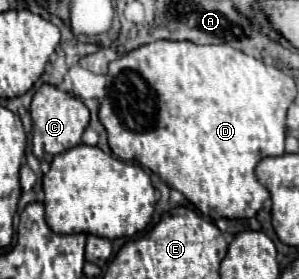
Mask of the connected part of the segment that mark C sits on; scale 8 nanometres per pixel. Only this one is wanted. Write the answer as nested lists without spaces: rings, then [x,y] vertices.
[[[44,83],[32,97],[30,115],[32,115],[32,125],[34,125],[34,139],[32,139],[34,155],[40,161],[48,161],[48,163],[52,161],[54,155],[80,145],[80,137],[90,121],[88,107],[80,99],[76,99],[74,95],[68,95],[66,91],[60,91],[58,87],[48,85],[48,83]]]

